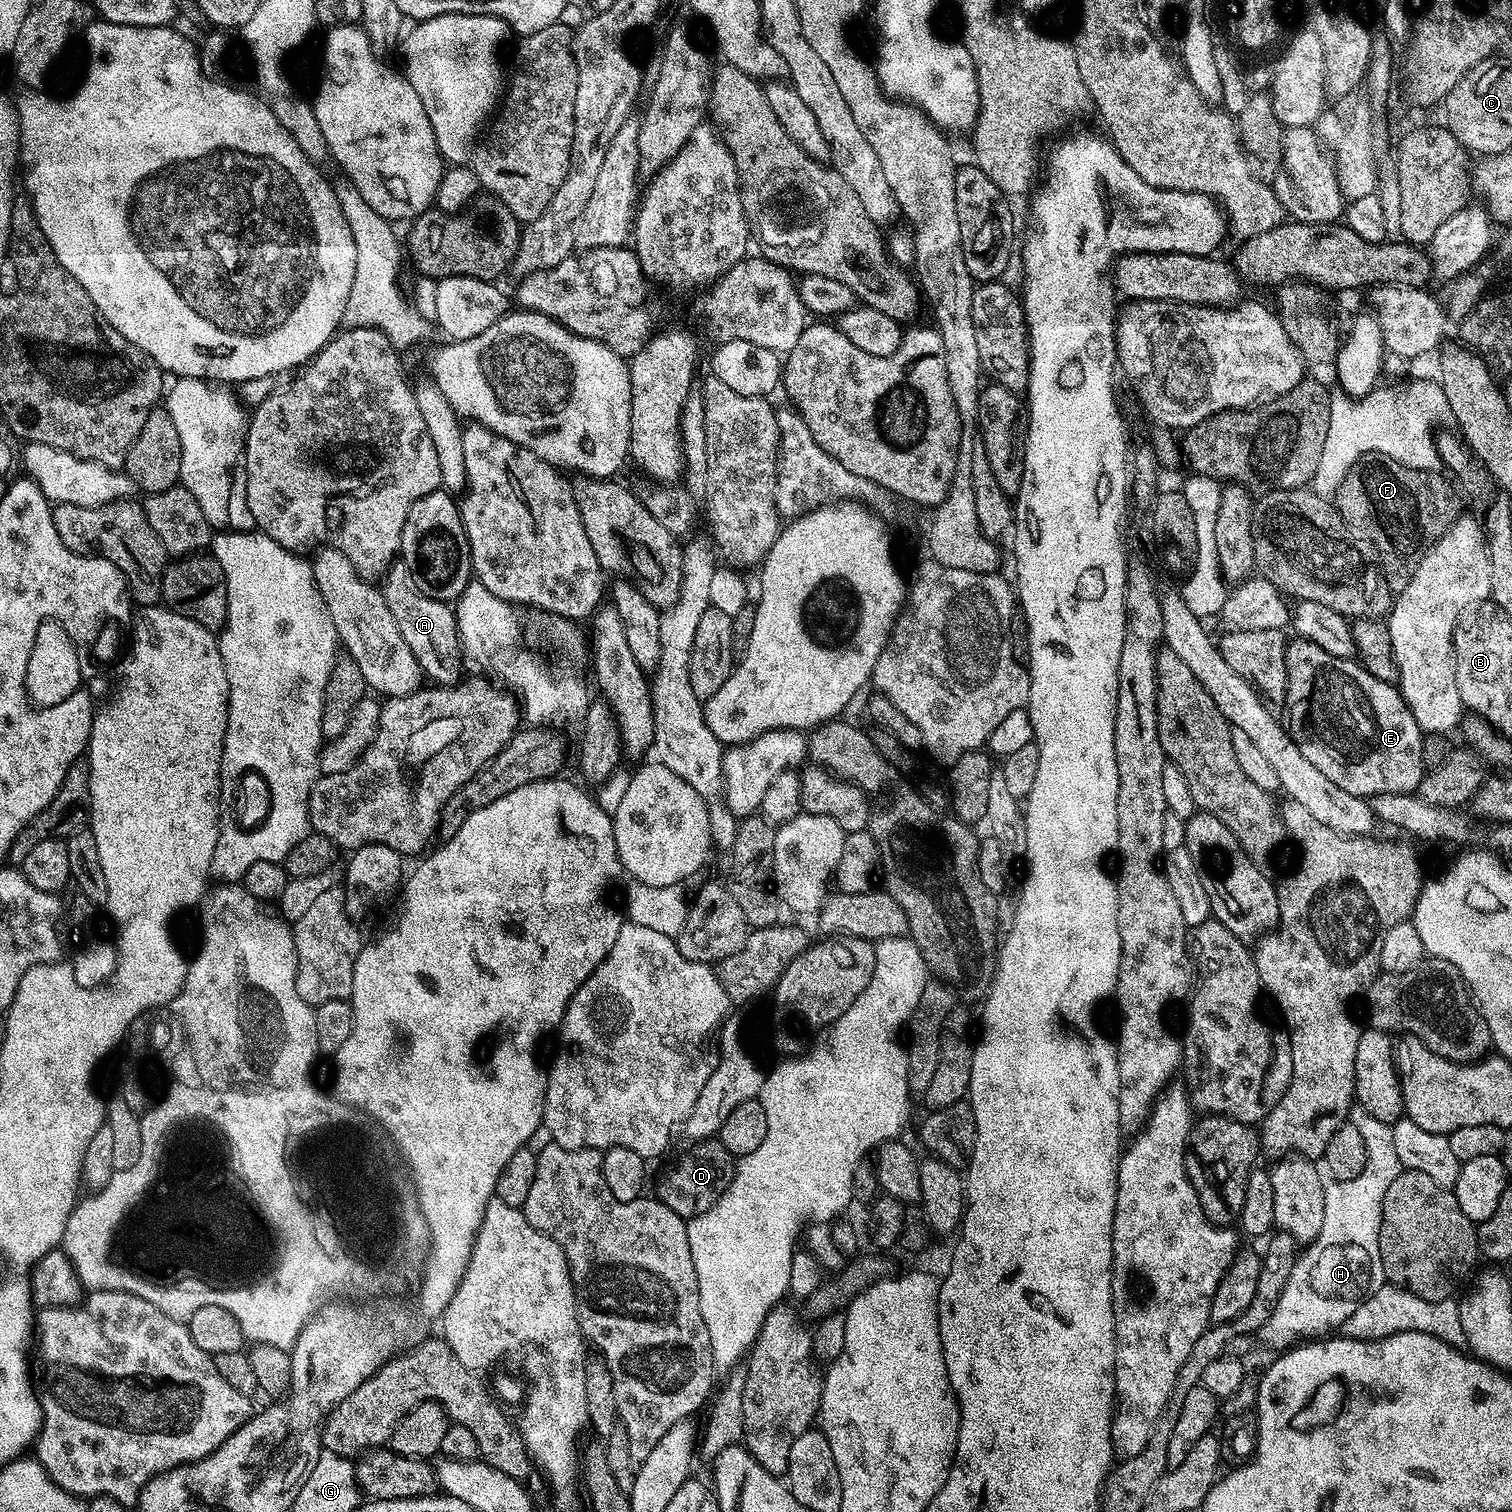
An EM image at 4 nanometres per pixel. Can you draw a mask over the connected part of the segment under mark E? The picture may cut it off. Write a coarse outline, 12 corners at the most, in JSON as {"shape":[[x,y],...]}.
{"shape":[[1288,640],[1288,735],[1346,794],[1412,794],[1395,683]]}

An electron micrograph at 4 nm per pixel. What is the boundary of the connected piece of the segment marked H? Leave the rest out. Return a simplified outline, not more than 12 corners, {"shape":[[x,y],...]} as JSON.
{"shape":[[1353,1107],[1366,1170],[1325,1187],[1258,1334],[1323,1337],[1386,1282],[1382,1202],[1402,1165],[1392,1125]]}

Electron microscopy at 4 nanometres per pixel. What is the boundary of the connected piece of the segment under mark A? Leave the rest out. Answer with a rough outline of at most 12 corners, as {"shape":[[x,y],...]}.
{"shape":[[394,562],[379,585],[433,685],[462,680],[453,605]]}

